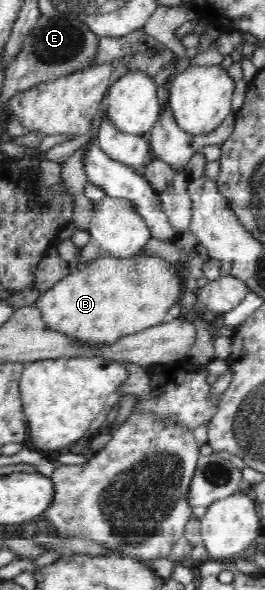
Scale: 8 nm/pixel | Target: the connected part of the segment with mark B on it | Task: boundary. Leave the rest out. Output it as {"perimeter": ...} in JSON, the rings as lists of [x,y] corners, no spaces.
{"perimeter":[[[135,255],[129,258],[113,259],[101,257],[91,263],[81,265],[71,275],[63,277],[51,289],[40,294],[35,302],[42,309],[41,316],[53,331],[67,332],[79,340],[88,340],[91,344],[114,343],[123,335],[133,335],[138,331],[159,326],[163,323],[171,305],[181,297],[181,279],[173,263],[167,263],[159,257]]]}

